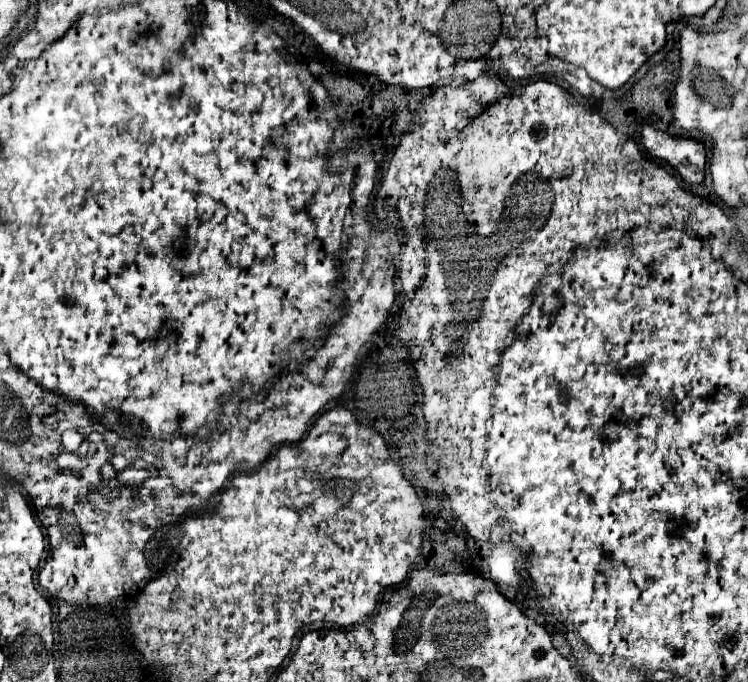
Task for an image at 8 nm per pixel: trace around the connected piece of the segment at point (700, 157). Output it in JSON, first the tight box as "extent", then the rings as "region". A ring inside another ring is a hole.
{"extent":[643,125,707,185],"region":[[[647,125],[643,127],[643,145],[653,157],[659,157],[675,167],[683,181],[691,185],[703,183],[707,151],[701,141],[675,137]]]}

